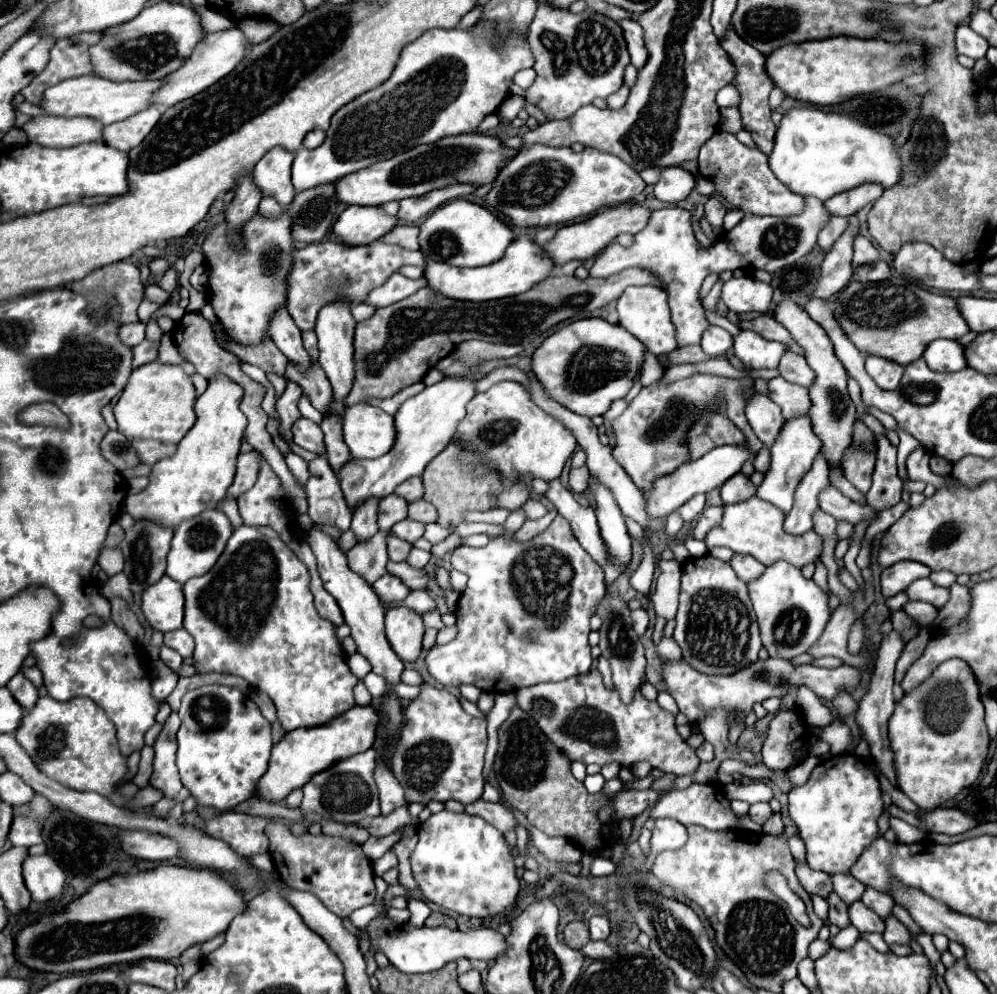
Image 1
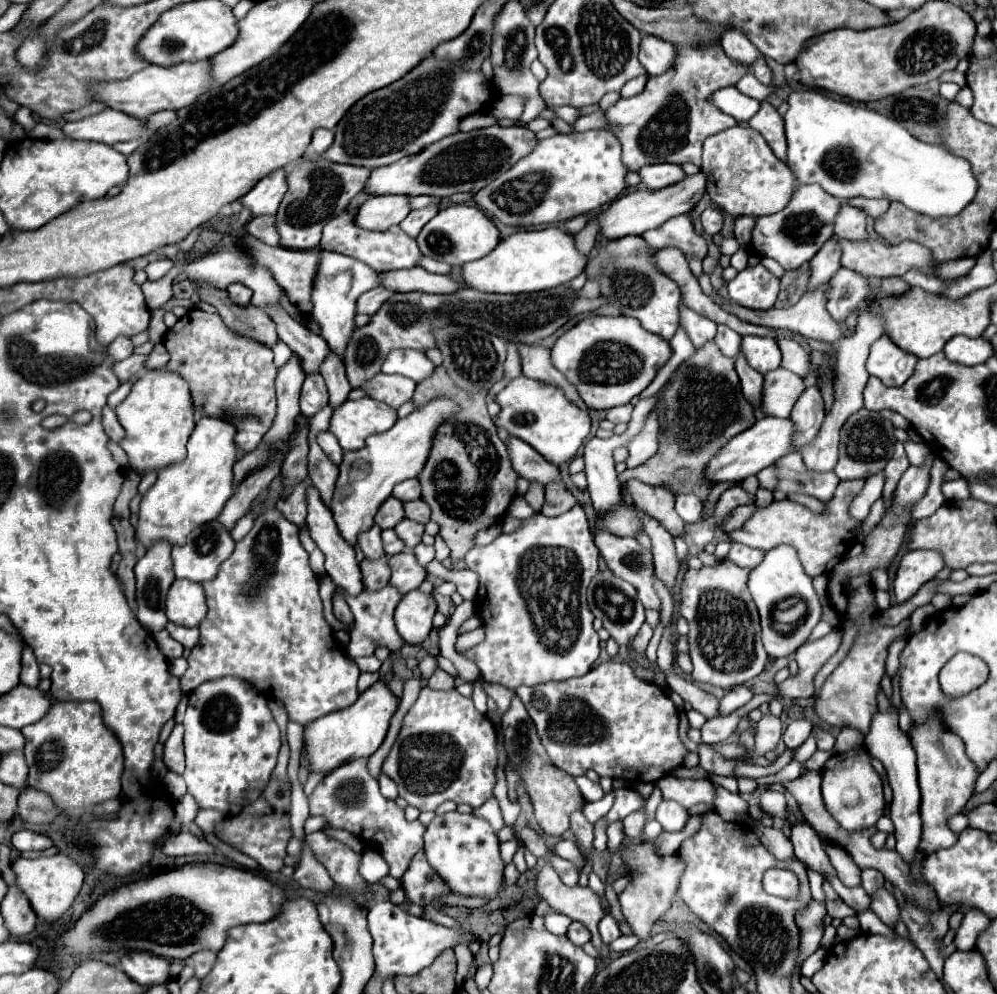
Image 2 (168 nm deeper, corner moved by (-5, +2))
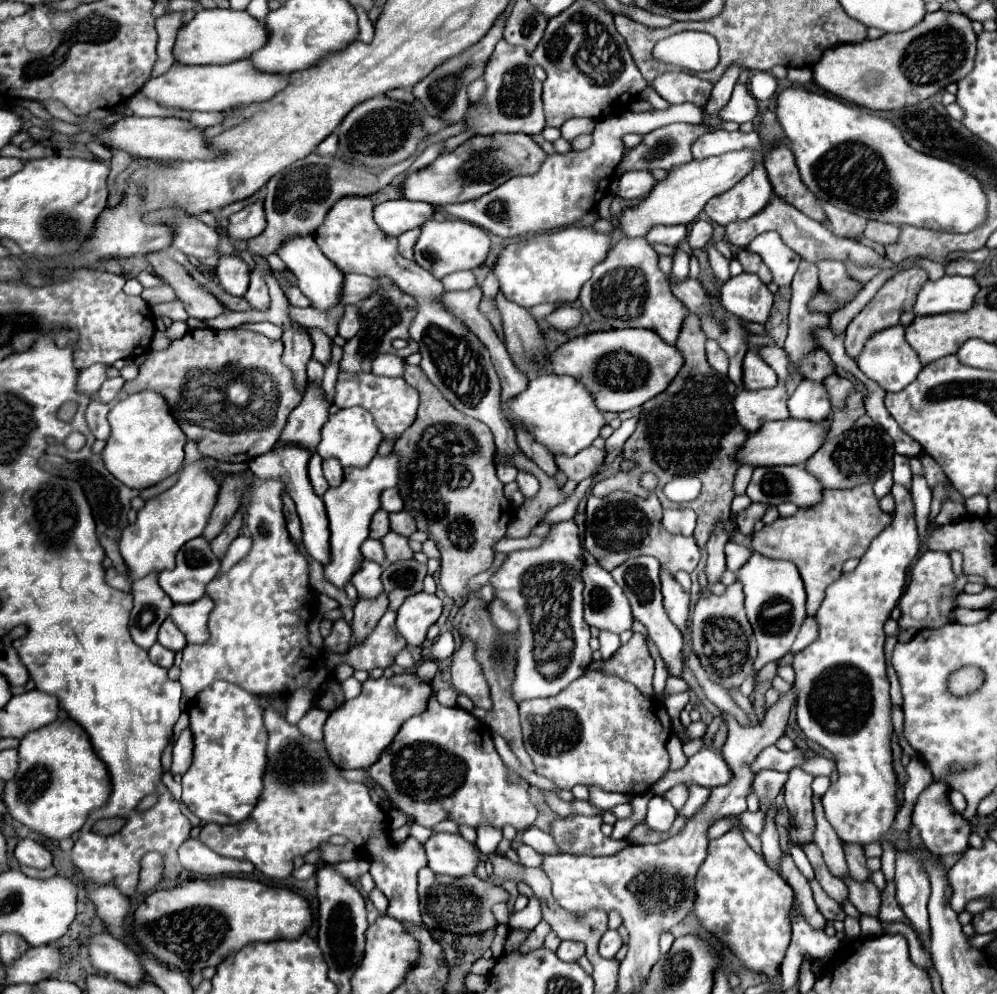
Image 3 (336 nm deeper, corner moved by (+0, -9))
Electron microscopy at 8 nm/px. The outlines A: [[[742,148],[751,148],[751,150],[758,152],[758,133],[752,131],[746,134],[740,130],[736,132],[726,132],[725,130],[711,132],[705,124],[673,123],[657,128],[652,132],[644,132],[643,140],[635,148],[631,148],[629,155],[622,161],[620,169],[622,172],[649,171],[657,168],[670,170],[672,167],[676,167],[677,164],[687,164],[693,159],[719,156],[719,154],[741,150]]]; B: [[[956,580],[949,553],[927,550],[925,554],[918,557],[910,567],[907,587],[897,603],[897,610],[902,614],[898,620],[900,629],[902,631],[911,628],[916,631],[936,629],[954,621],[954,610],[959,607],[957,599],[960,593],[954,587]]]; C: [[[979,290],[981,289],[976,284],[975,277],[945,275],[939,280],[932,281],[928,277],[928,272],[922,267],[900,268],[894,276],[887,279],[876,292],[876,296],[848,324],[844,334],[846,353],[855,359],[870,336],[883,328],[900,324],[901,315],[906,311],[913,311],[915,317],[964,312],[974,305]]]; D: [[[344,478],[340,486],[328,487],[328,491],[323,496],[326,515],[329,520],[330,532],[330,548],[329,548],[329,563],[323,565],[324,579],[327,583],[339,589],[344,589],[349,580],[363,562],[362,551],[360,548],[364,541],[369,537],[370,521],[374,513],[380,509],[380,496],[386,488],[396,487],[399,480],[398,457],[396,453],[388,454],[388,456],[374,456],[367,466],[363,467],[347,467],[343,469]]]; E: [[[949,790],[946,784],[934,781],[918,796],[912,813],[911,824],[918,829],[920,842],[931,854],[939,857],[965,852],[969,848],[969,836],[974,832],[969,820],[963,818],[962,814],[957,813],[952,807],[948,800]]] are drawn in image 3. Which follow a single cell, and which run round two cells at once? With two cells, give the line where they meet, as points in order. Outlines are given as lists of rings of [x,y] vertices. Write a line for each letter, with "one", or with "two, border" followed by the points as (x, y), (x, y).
A: two, border (709, 131), (704, 132), (691, 144), (690, 150), (693, 158)
B: one
C: two, border (928, 278), (916, 295), (916, 303), (912, 307), (913, 310)
D: one
E: one

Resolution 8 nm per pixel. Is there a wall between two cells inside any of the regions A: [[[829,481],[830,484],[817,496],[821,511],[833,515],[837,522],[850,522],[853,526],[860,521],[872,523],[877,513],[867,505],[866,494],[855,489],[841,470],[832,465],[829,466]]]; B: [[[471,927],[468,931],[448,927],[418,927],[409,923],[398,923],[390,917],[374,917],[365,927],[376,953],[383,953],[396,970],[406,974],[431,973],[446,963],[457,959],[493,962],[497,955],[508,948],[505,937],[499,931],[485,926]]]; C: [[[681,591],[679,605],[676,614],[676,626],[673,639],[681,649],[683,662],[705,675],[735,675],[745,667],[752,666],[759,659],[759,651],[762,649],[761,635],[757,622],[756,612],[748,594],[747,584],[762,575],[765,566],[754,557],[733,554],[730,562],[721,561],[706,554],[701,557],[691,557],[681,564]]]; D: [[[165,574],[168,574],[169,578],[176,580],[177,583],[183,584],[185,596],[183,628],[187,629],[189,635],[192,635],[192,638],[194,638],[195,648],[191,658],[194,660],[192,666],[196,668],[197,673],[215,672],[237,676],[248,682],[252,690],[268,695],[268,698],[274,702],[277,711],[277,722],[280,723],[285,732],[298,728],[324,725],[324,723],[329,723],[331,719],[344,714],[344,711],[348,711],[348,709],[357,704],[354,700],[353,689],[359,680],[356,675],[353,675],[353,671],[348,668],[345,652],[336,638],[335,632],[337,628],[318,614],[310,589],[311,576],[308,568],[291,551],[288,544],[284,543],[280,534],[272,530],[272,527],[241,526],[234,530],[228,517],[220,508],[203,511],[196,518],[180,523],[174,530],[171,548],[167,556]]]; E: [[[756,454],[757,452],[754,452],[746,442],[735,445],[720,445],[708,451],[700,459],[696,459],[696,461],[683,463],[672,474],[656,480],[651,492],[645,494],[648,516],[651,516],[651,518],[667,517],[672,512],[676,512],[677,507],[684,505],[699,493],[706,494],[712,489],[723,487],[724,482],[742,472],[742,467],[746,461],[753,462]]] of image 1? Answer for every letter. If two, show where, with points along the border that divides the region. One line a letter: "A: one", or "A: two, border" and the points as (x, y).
A: two, border (830, 484), (833, 484), (845, 496), (855, 502), (866, 505)
B: one
C: two, border (730, 562), (729, 565), (735, 573), (747, 583)
D: two, border (234, 530), (213, 565), (203, 574), (192, 576), (183, 584)
E: one

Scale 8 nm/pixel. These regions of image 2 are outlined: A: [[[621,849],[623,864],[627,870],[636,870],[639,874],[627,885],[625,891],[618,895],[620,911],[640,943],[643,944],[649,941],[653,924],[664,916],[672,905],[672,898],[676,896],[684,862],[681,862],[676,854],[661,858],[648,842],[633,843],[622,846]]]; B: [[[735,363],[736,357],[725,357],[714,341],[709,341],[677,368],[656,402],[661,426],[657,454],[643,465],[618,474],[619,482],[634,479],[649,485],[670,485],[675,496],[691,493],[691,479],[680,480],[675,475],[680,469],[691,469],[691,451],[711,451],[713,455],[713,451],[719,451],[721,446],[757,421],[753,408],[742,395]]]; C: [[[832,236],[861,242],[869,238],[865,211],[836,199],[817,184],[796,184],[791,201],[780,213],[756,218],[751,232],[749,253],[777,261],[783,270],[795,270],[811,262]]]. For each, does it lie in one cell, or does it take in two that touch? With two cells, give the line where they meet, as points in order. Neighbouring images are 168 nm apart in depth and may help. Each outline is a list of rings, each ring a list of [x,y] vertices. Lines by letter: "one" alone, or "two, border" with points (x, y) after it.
A: one
B: one
C: two, border (843, 201), (834, 218), (834, 235)

